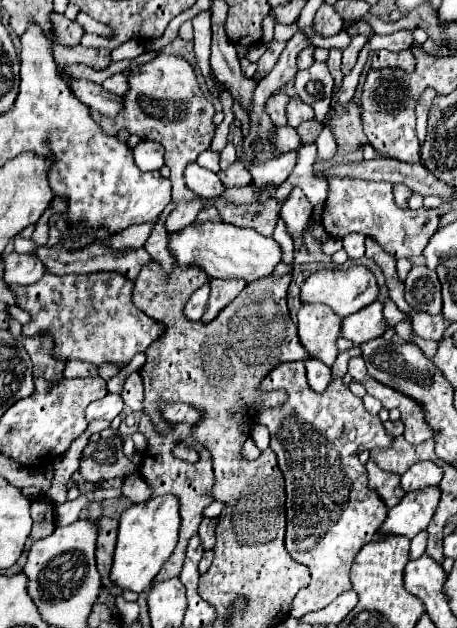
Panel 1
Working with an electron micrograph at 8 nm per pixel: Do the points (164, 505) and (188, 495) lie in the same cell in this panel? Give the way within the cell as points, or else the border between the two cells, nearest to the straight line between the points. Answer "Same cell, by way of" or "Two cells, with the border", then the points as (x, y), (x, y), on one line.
Two cells, with the border (151, 498), (172, 494), (179, 501), (179, 516), (181, 519), (176, 548), (167, 562), (163, 564), (152, 584)

